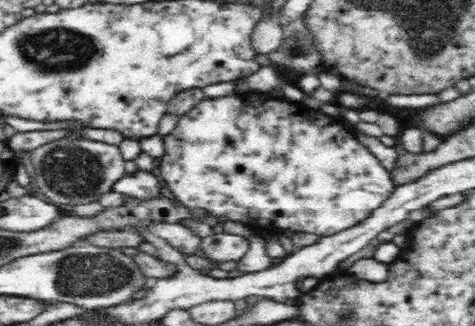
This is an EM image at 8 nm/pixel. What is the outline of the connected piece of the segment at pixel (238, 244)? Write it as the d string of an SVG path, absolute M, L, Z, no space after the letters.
M222 232L209 237L205 253L217 261L237 261L251 251L251 242L247 238Z

